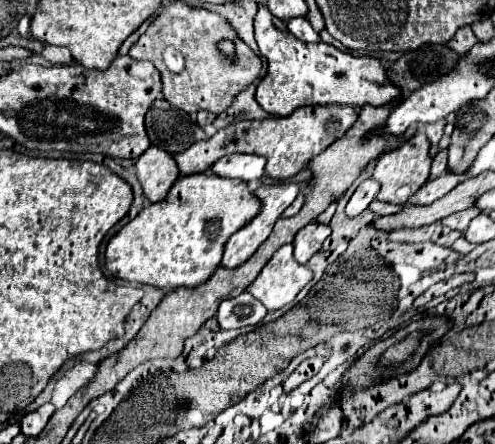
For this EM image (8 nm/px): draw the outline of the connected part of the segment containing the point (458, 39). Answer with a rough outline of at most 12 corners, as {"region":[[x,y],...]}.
{"region":[[461,27],[449,41],[457,53],[467,53],[479,39],[471,27]]}

